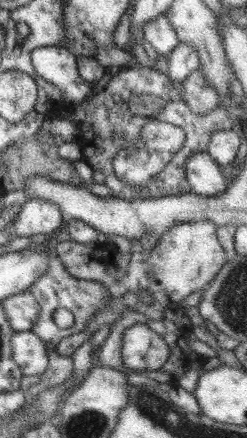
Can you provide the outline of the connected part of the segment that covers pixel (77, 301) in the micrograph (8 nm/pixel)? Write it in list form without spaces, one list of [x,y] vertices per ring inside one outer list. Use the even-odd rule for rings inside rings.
[[[46,243],[39,245],[41,250],[49,257],[49,270],[46,270],[41,278],[35,283],[34,287],[29,290],[34,294],[38,305],[41,307],[41,314],[38,321],[32,326],[32,332],[35,332],[42,340],[53,348],[60,340],[66,336],[75,335],[76,333],[84,331],[90,318],[103,312],[109,306],[108,292],[104,286],[94,282],[82,282],[79,279],[70,277],[64,264],[59,260],[59,257],[54,253],[52,246],[47,246]],[[59,309],[68,309],[75,319],[72,327],[60,329],[53,320],[54,312]]]

